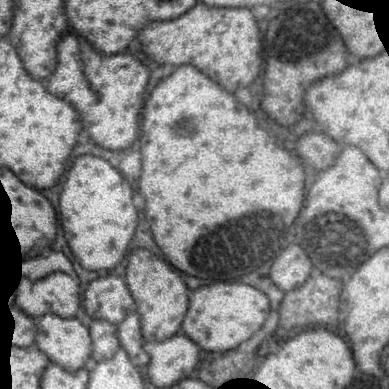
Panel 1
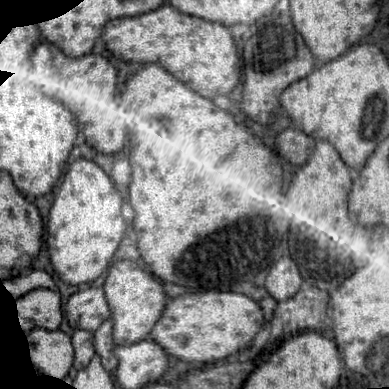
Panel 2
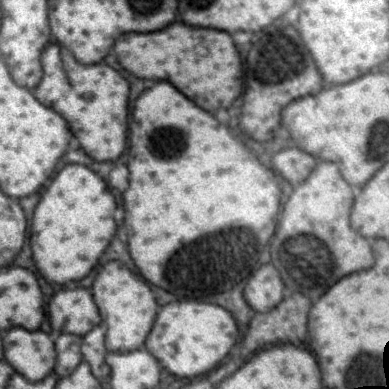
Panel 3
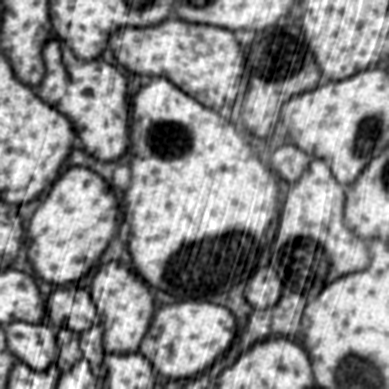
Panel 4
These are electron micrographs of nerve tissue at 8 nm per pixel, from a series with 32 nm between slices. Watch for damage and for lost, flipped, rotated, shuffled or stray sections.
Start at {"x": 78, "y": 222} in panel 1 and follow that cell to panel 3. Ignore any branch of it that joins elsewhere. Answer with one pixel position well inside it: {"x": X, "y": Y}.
{"x": 74, "y": 224}

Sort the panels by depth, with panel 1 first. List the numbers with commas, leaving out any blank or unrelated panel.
1, 2, 3, 4

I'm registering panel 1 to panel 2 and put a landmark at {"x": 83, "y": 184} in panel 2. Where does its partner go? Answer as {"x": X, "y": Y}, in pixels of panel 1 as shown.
{"x": 90, "y": 177}

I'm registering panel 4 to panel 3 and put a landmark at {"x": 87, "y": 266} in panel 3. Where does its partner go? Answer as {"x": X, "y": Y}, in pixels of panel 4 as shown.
{"x": 85, "y": 268}

